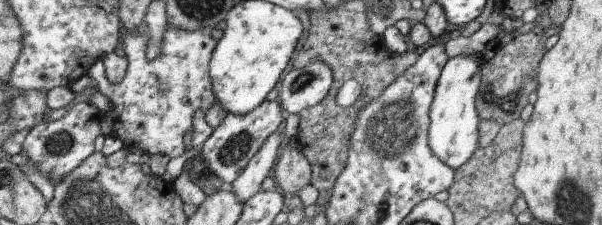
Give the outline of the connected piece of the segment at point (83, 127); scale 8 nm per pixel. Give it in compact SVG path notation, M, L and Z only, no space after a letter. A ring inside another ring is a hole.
M83 98L74 101L63 117L57 121L41 122L33 126L21 146L25 157L34 161L42 175L68 175L76 169L91 153L95 138L100 135L100 122L105 113L99 111L96 105Z

